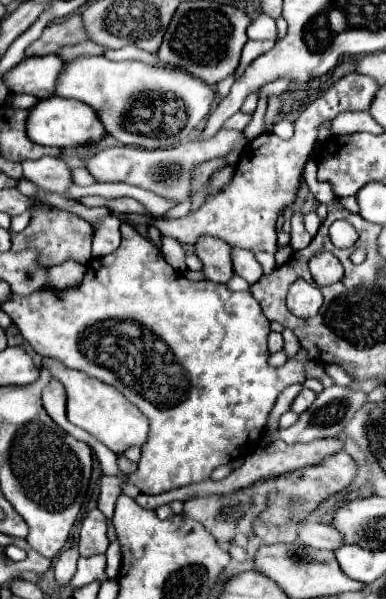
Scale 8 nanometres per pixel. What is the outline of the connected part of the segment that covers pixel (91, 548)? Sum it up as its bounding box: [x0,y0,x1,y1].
[78,508,108,557]

